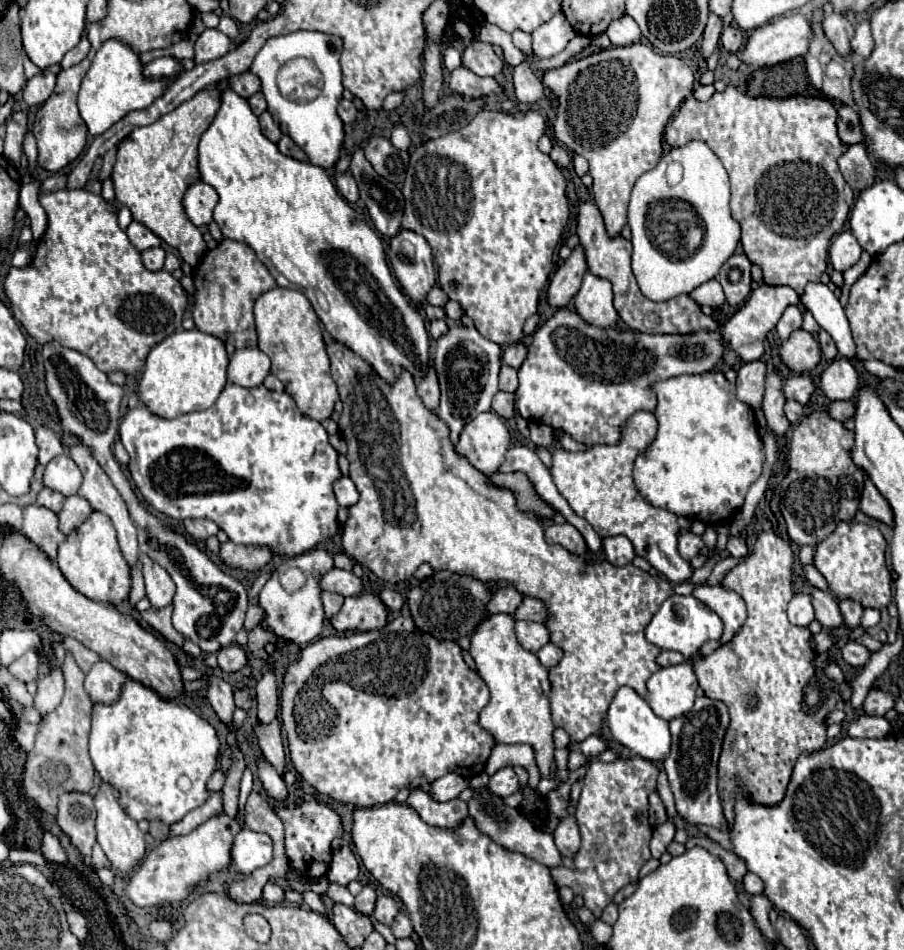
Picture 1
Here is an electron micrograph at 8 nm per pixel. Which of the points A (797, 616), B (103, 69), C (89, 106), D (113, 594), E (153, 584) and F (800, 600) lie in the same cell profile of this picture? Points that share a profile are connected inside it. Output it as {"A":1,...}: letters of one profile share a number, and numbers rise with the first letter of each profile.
{"A":1,"B":2,"C":2,"D":3,"E":4,"F":1}

